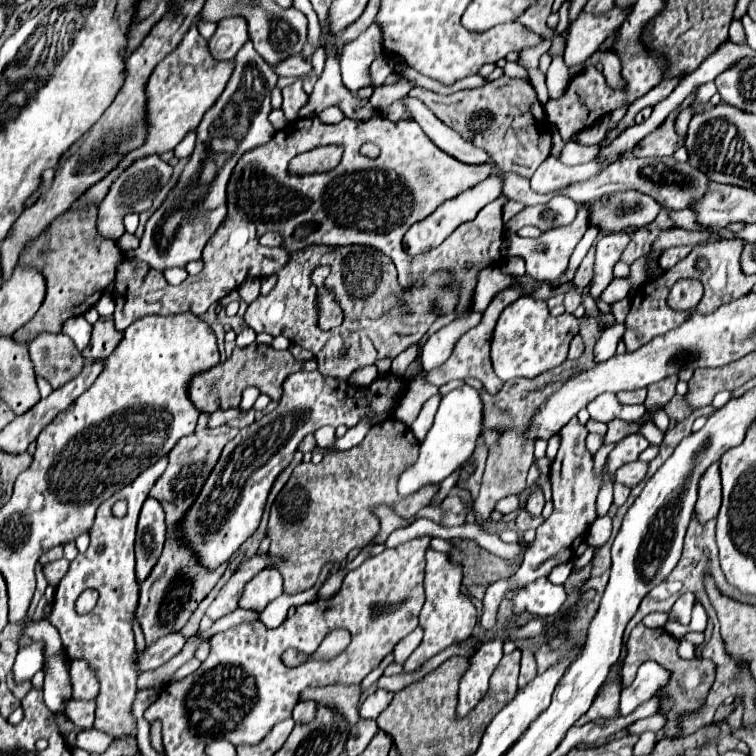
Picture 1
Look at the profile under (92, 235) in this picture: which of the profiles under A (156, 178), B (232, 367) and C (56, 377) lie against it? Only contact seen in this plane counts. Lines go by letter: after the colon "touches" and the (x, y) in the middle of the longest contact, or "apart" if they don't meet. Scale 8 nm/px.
A: touches (99, 230)
B: apart
C: touches (41, 333)

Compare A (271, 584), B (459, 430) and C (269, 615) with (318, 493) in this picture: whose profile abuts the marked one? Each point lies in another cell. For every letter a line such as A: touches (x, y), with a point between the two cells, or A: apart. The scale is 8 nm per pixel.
A: touches (280, 575)
B: touches (404, 471)
C: touches (314, 583)

